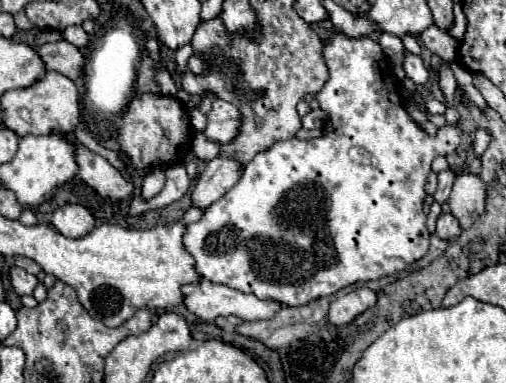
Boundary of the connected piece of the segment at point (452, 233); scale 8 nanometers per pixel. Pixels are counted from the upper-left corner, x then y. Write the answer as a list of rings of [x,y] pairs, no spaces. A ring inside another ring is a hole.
[[[441,214],[439,216],[439,220],[437,220],[437,230],[435,230],[435,234],[439,236],[439,238],[443,238],[443,240],[453,240],[453,238],[457,238],[459,234],[461,234],[461,226],[459,226],[459,222],[455,220],[455,216],[453,214]]]

